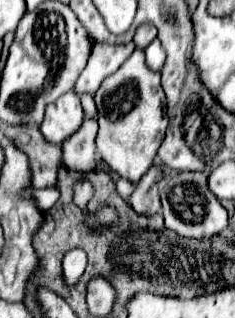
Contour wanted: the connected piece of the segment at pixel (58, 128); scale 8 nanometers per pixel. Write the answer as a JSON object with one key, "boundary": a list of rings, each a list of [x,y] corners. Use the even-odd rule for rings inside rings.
{"boundary":[[[69,91],[65,97],[59,97],[55,105],[49,105],[45,111],[45,121],[41,123],[41,133],[49,143],[63,145],[83,123],[83,107],[79,97]]]}

